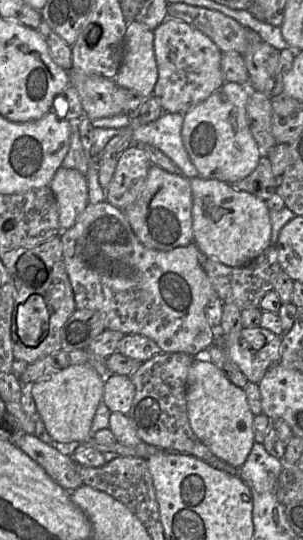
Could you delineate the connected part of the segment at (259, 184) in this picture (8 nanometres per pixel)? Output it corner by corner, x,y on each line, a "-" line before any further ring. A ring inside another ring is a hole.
267,156
260,158
256,169
249,176
229,184
237,190
251,193
264,201
277,192
271,162

